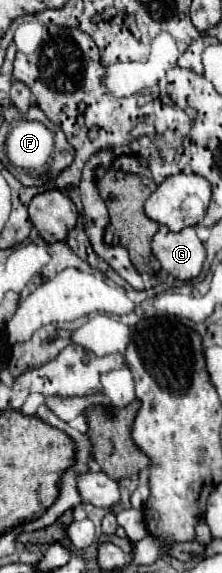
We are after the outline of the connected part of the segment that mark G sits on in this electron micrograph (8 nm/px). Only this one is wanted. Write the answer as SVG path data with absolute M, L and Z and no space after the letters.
M162 225L152 239L152 253L166 273L182 281L198 277L206 259L206 249L196 237L194 227L174 233Z

